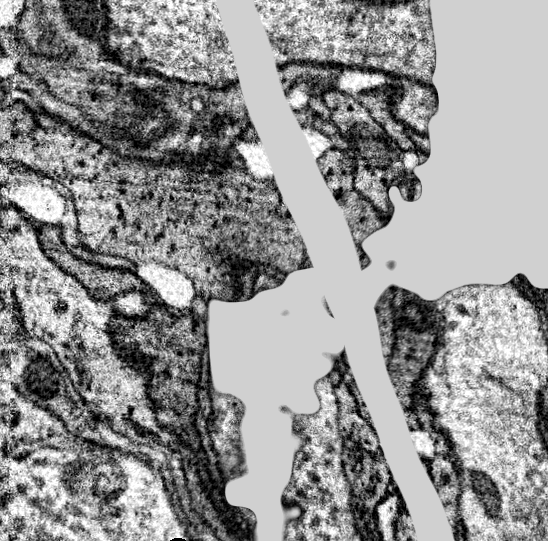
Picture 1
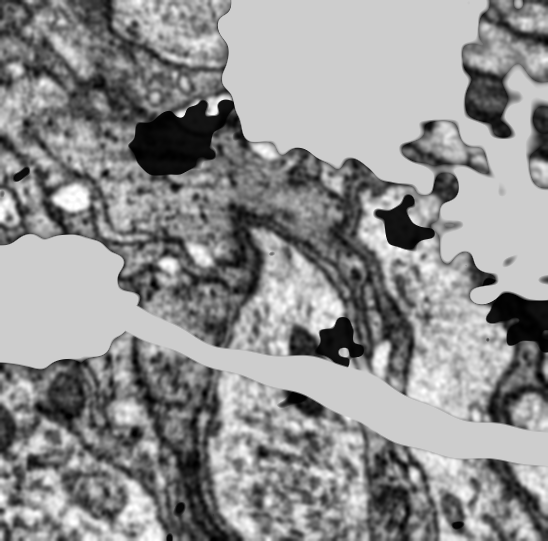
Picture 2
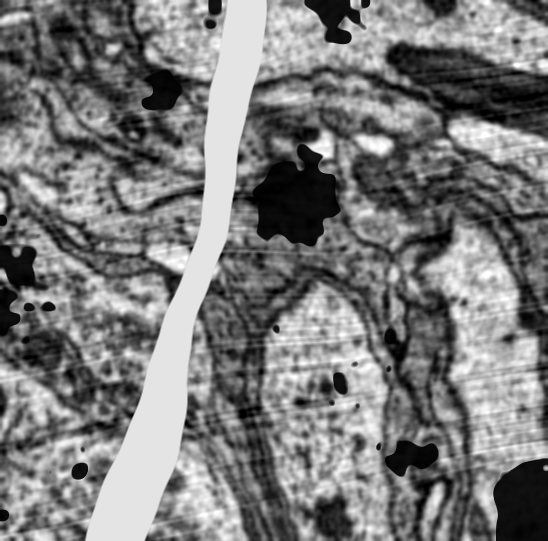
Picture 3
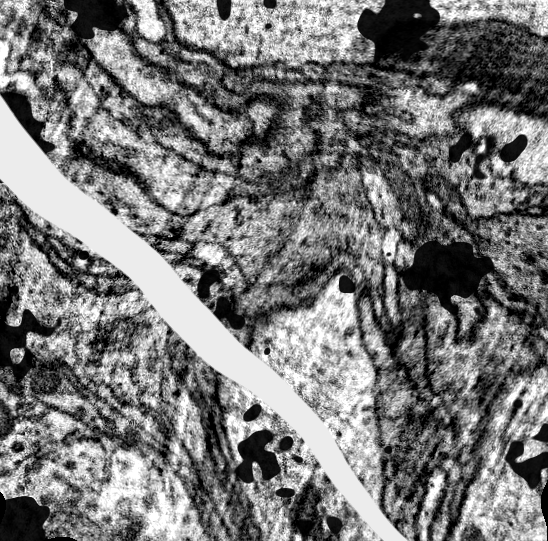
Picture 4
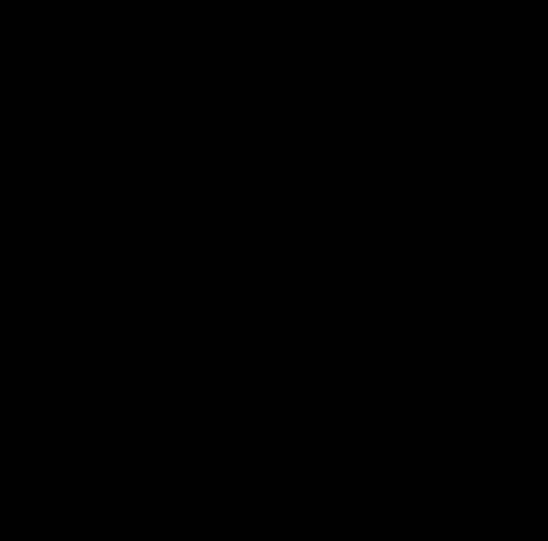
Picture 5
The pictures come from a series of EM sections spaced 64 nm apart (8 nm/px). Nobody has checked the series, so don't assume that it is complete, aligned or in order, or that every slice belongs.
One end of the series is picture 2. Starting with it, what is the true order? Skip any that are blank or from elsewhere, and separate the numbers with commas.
2, 1, 3, 4

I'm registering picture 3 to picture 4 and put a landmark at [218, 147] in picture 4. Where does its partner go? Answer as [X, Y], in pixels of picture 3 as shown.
[171, 149]

